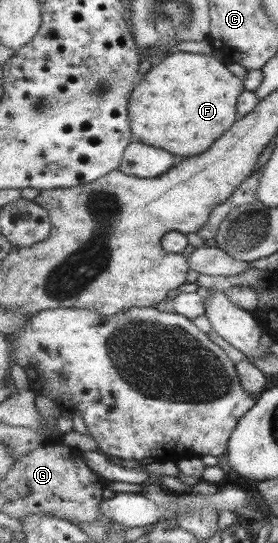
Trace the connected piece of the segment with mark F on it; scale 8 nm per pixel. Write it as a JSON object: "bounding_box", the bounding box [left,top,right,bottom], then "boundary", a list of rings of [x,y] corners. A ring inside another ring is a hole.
{"bounding_box":[130,51,247,156],"boundary":[[[177,51],[142,77],[130,99],[131,126],[137,140],[160,144],[178,156],[208,153],[220,136],[228,134],[241,117],[239,101],[247,91],[245,80],[214,55]]]}

